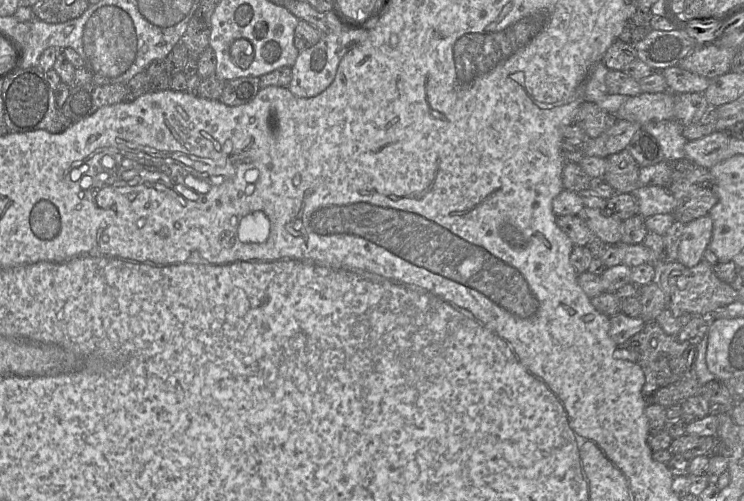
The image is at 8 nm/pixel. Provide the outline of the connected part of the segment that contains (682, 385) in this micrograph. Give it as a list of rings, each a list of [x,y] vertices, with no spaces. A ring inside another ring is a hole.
[[[646,322],[644,328],[631,339],[636,345],[638,364],[644,376],[643,398],[647,404],[665,408],[681,405],[693,396],[700,396],[702,384],[696,373],[696,346],[679,340],[663,331],[657,322]]]

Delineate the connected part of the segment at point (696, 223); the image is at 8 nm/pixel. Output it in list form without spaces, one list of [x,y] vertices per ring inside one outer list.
[[[708,215],[685,224],[675,261],[686,267],[696,266],[703,259],[712,233],[713,222]]]

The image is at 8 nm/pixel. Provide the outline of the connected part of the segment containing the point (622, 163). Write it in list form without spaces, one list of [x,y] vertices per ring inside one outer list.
[[[627,149],[606,158],[603,179],[616,194],[634,193],[639,187],[640,166]]]

